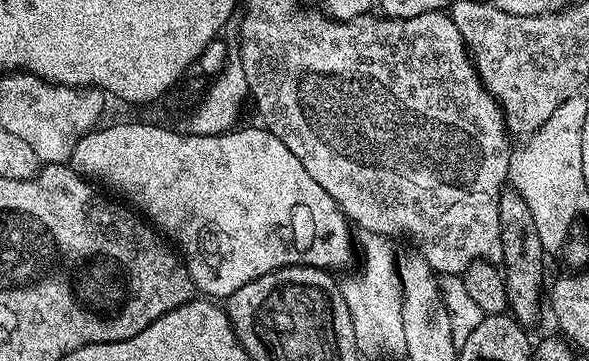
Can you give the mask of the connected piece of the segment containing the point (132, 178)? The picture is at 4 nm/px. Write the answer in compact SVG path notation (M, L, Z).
M113 123L110 127L98 126L88 131L75 145L75 153L71 160L74 171L85 176L90 181L106 179L113 187L121 187L125 195L129 195L130 204L137 203L136 210L143 213L146 220L151 221L154 228L159 229L162 236L167 237L170 244L175 245L178 252L183 253L185 268L193 275L193 285L198 292L222 291L228 293L239 289L242 283L255 281L258 275L271 273L275 267L319 267L322 269L334 269L333 267L345 267L349 259L355 255L355 235L348 231L347 220L339 210L336 201L303 169L303 161L275 137L275 133L258 129L258 131L239 131L232 129L225 134L215 136L195 136L182 133L180 130L161 131L157 123Z

